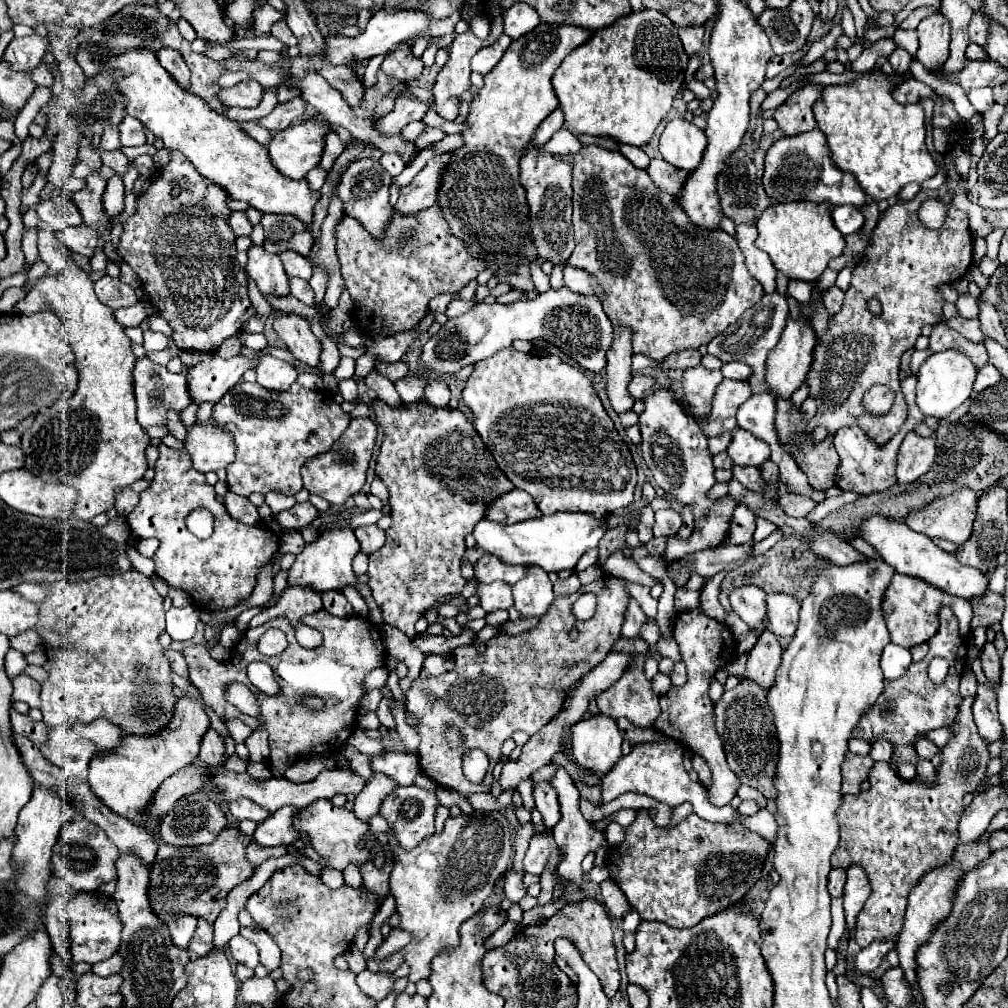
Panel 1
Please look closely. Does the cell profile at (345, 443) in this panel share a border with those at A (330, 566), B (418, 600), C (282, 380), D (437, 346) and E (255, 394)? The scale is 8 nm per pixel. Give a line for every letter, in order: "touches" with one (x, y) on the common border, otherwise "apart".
A: apart
B: touches (377, 425)
C: apart
D: apart
E: touches (321, 453)

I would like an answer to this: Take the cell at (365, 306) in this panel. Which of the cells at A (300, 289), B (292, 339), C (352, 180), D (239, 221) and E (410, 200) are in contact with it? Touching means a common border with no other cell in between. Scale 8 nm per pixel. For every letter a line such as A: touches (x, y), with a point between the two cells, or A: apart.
A: apart
B: apart
C: touches (368, 230)
D: apart
E: touches (414, 212)

